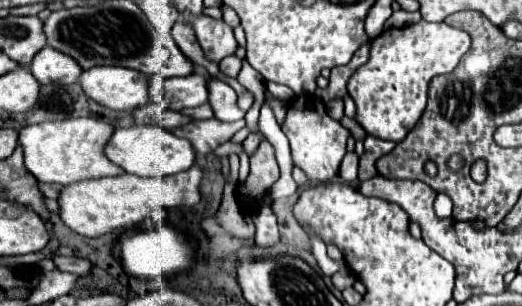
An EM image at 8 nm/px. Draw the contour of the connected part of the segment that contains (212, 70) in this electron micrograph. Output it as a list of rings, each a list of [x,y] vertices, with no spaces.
[[[179,23],[173,25],[173,39],[175,39],[177,47],[185,53],[185,57],[189,57],[191,61],[197,61],[197,65],[201,65],[203,69],[207,69],[209,75],[213,75],[213,77],[217,77],[217,79],[228,83],[236,91],[237,95],[246,91],[246,89],[238,83],[237,79],[227,77],[227,75],[219,69],[219,63],[209,61],[209,59],[205,57],[205,53],[201,53],[201,45],[197,45],[197,39],[195,39],[191,27],[179,25]]]

